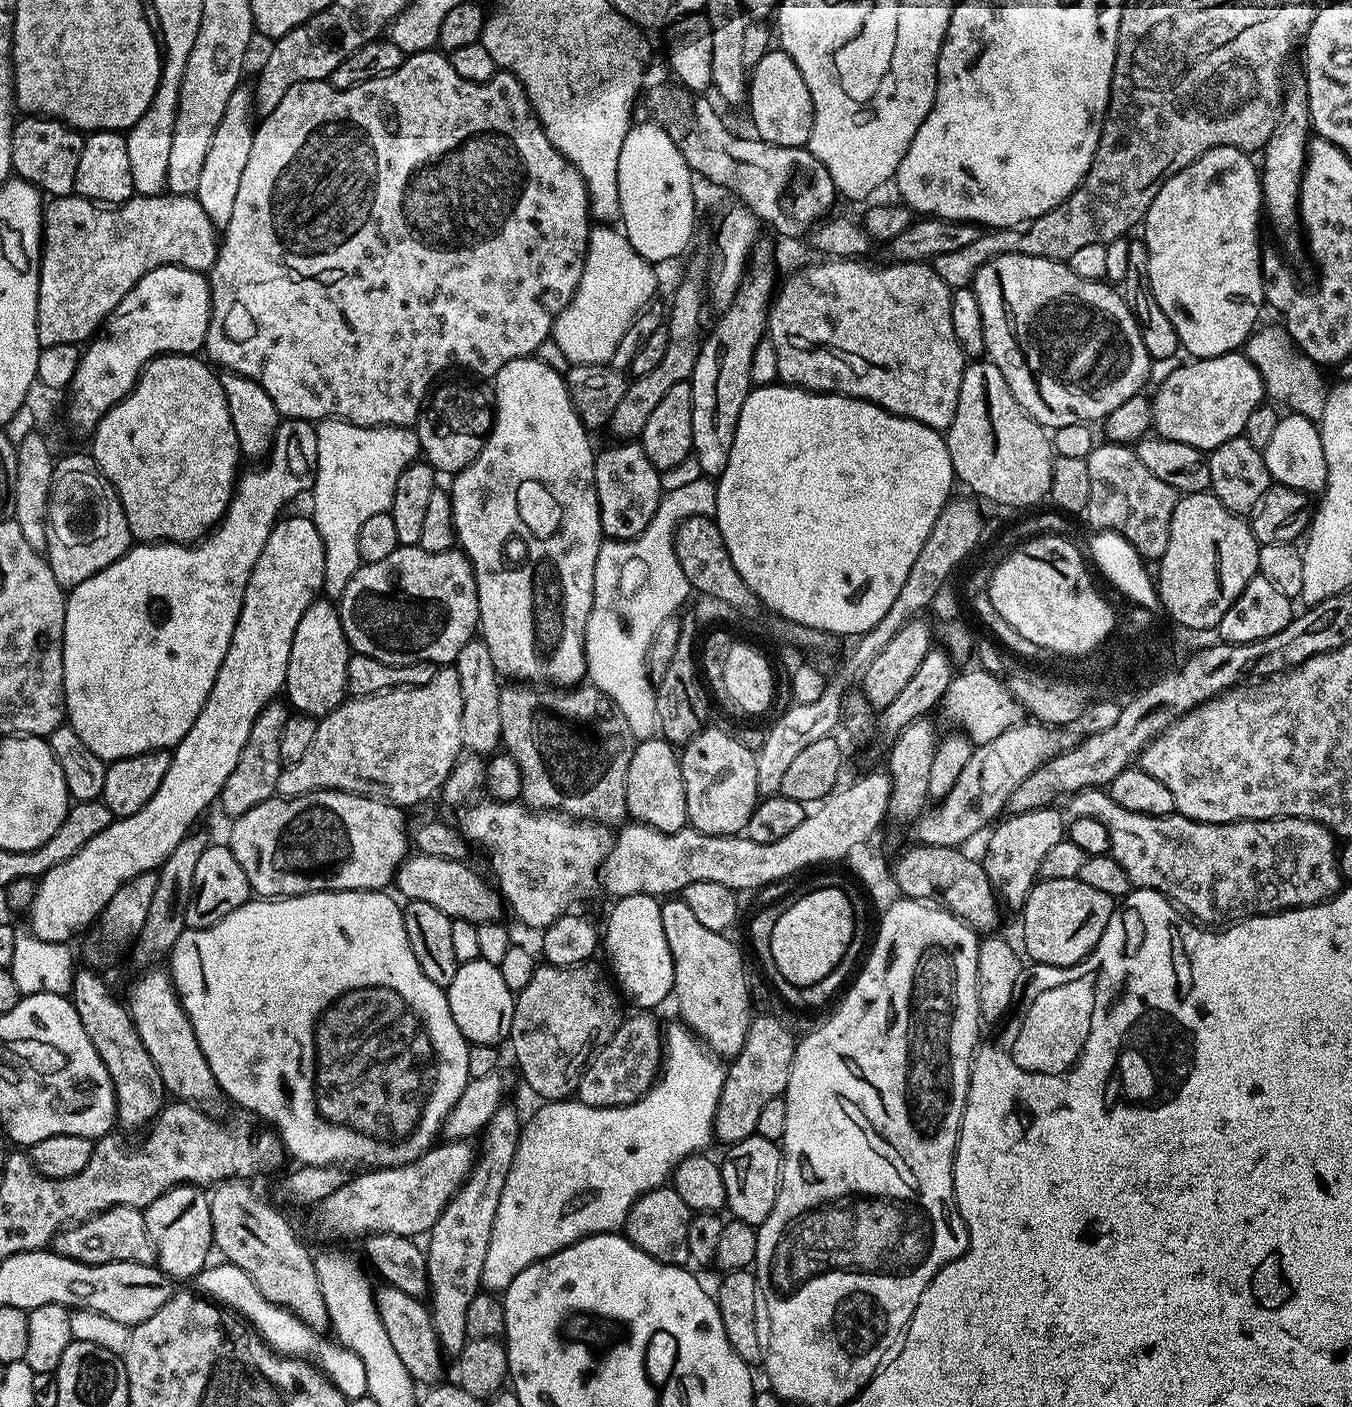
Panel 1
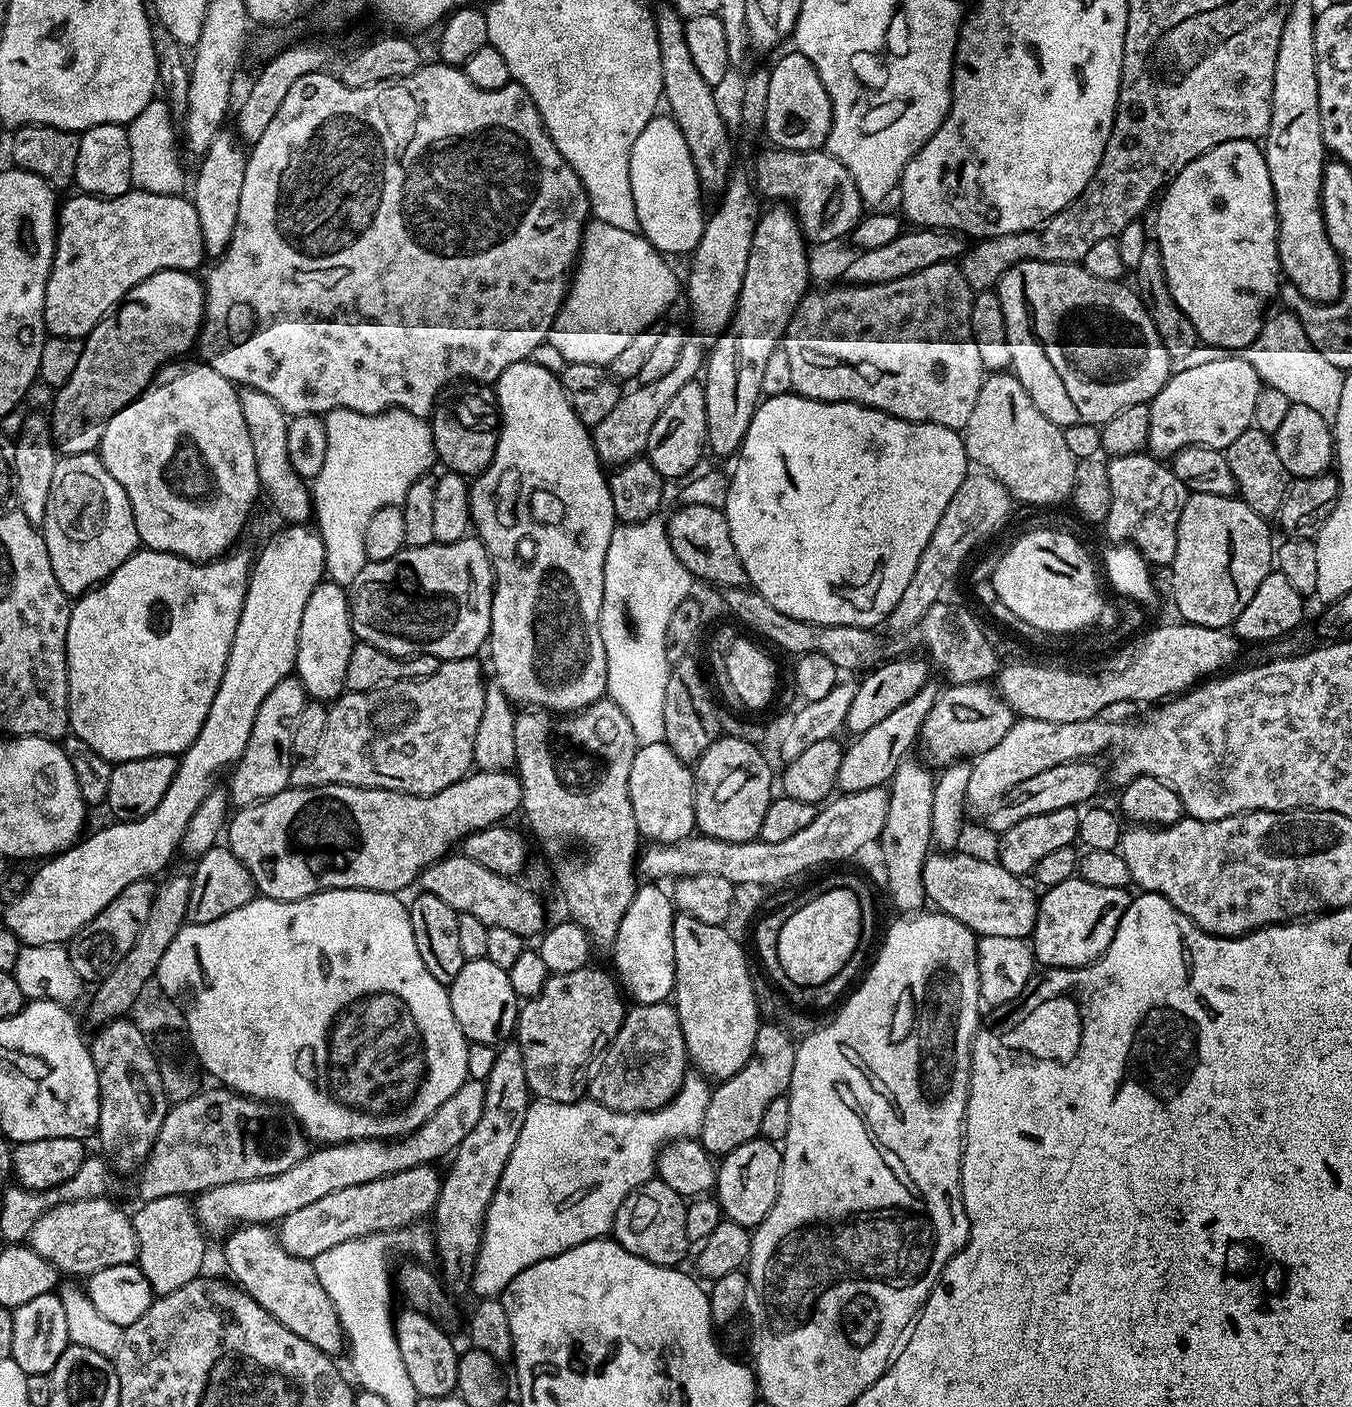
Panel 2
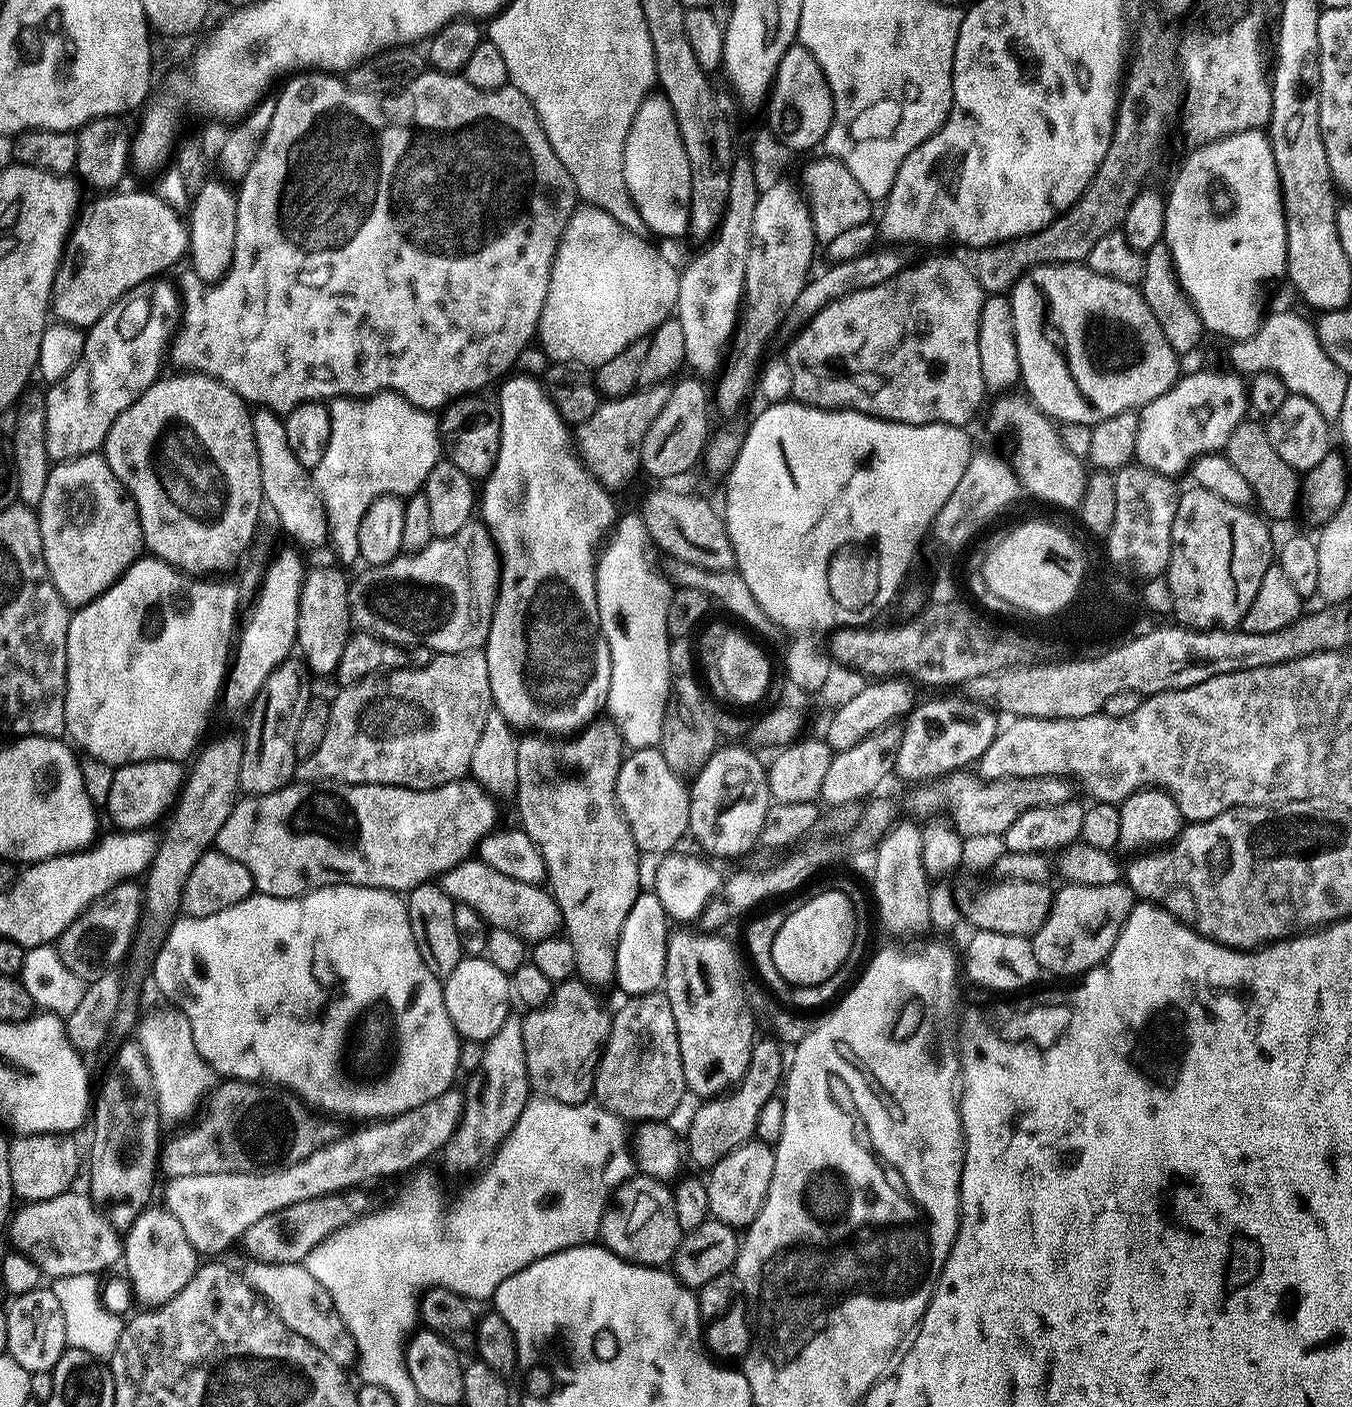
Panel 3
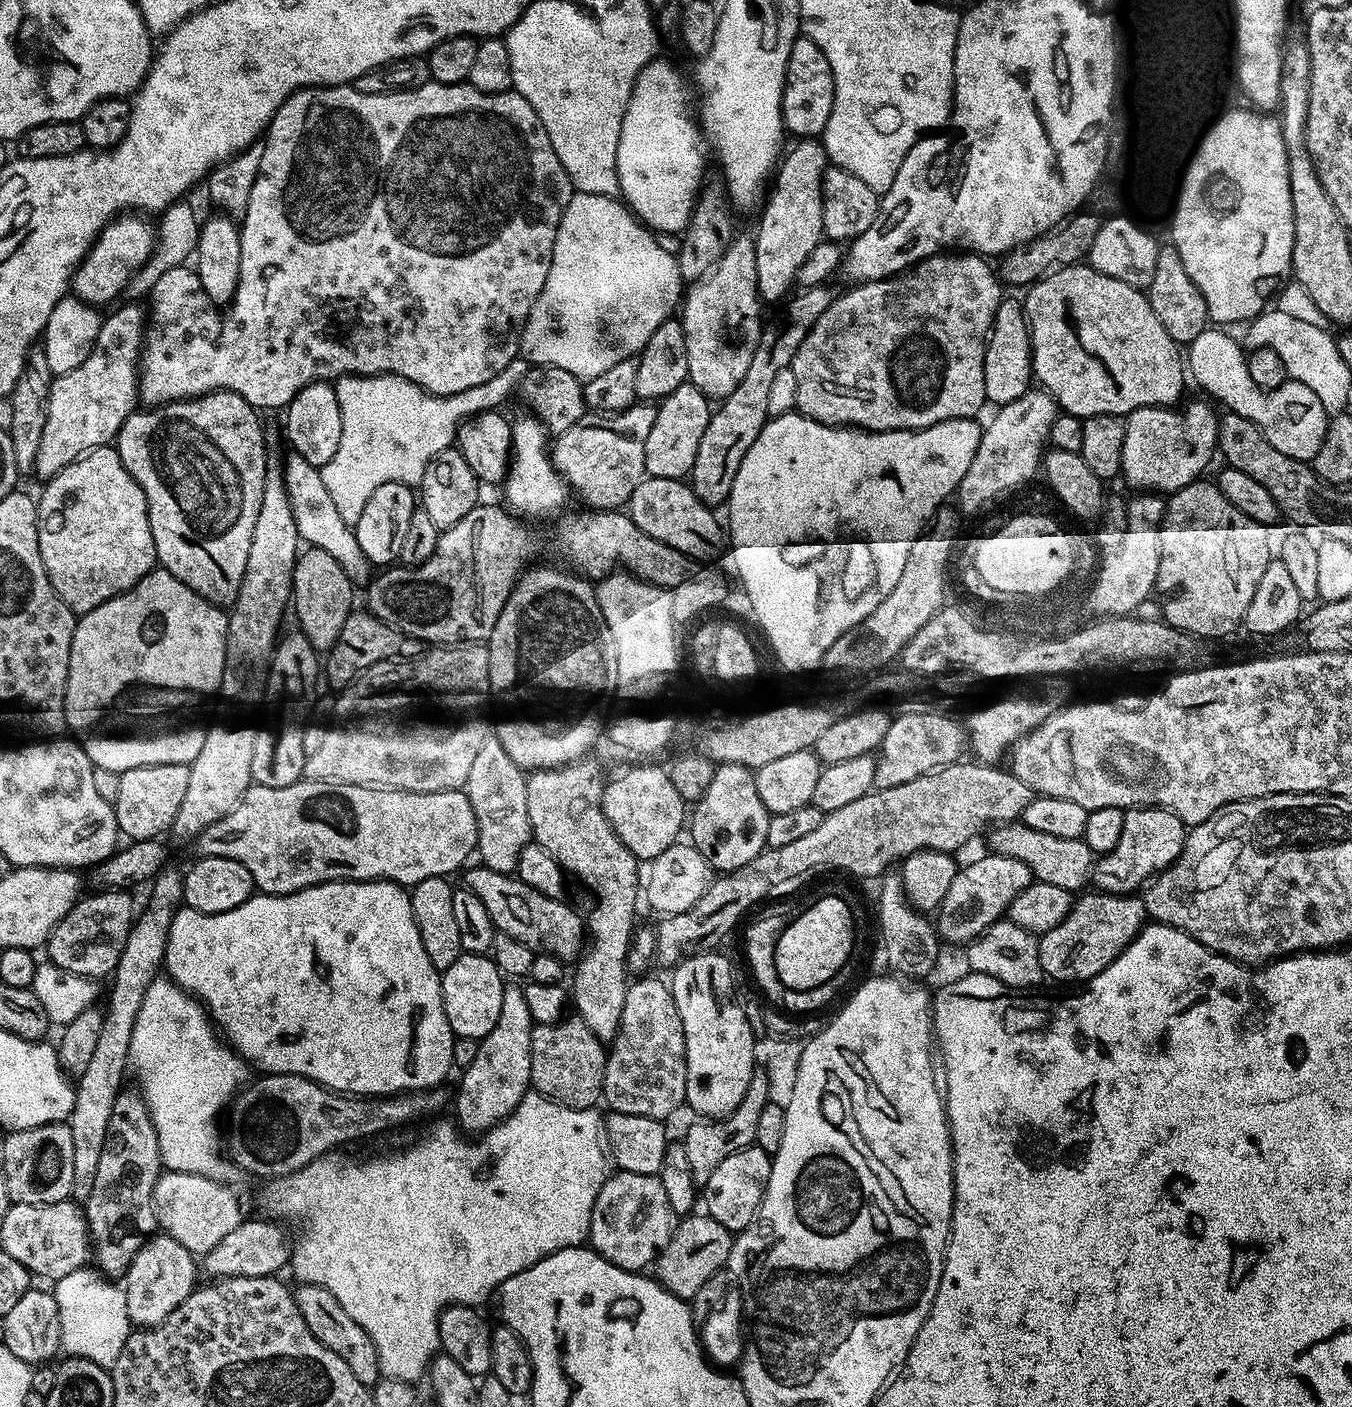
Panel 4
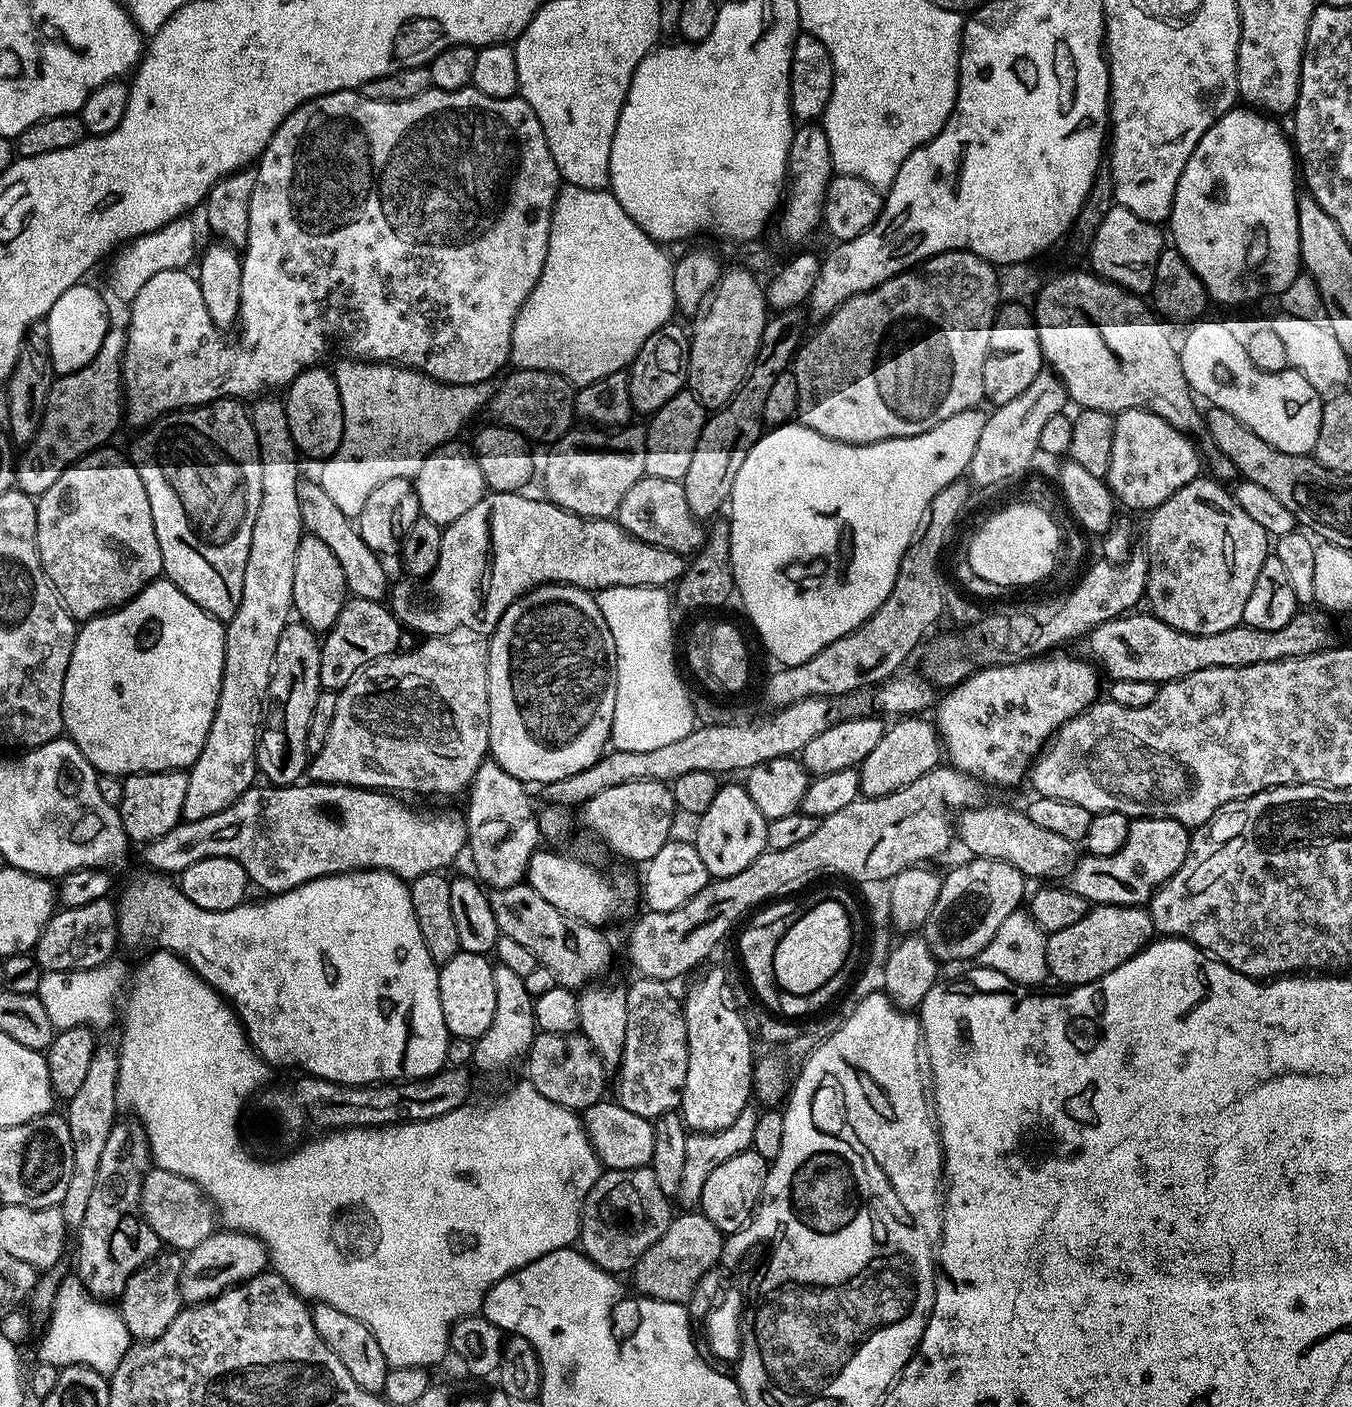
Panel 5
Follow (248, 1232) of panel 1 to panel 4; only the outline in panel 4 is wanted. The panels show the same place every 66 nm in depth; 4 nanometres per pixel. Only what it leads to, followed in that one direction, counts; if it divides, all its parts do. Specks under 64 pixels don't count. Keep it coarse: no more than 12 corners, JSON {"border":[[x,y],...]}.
{"border":[[317,1284],[296,1305],[310,1334],[334,1350],[358,1382],[381,1379],[370,1334]]}

